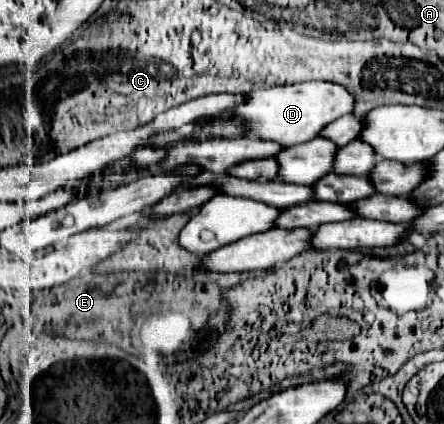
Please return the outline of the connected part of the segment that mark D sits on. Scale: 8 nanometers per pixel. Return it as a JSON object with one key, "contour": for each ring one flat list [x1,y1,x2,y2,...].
{"contour":[[309,80,309,82,291,84,291,86,271,86,271,88,249,92,247,96,249,96,249,104,241,104,241,108,237,108,237,112,231,116,239,116,239,118,247,120,247,136,275,140,283,146,303,144,303,142,317,138,319,132,327,124,335,122,337,118,341,118,345,114,353,114,353,108,355,108,355,96,345,86,335,84,335,82,325,82,325,80]]}

